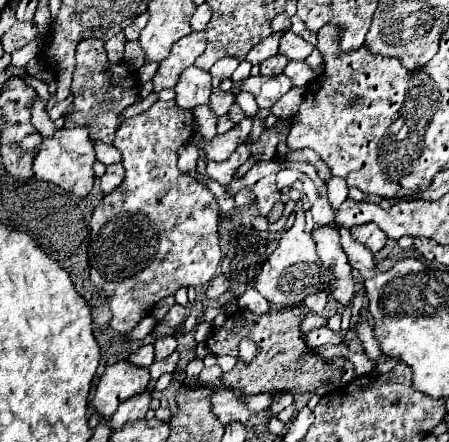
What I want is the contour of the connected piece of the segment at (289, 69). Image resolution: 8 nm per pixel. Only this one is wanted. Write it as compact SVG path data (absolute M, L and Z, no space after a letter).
M289 61L289 65L285 67L283 73L293 81L295 87L305 87L311 81L315 81L315 73L311 71L311 67L305 61L301 61L301 63L299 61Z

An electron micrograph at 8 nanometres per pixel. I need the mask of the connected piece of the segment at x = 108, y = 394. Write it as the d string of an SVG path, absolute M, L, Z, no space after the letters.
M117 361L105 369L95 389L93 407L103 417L111 417L119 403L125 399L143 393L149 383L149 369L139 369L129 361Z

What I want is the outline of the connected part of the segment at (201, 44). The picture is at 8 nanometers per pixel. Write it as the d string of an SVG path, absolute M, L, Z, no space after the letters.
M205 31L199 33L189 33L183 39L179 39L173 49L171 55L167 59L163 59L159 63L159 69L153 77L153 85L155 91L163 91L163 89L171 89L175 87L175 83L179 81L179 75L191 67L195 63L195 59L205 51L207 47L207 39L205 39Z

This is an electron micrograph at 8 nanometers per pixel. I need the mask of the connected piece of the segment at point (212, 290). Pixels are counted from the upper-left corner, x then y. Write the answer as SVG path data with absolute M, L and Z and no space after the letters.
M217 275L217 277L209 283L209 287L207 287L207 297L209 297L209 299L219 299L227 289L229 289L227 277L225 277L225 275Z

